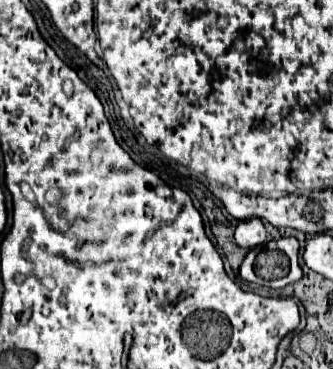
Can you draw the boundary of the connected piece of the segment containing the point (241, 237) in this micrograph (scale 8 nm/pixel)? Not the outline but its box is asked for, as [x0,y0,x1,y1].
[235,218,267,250]

